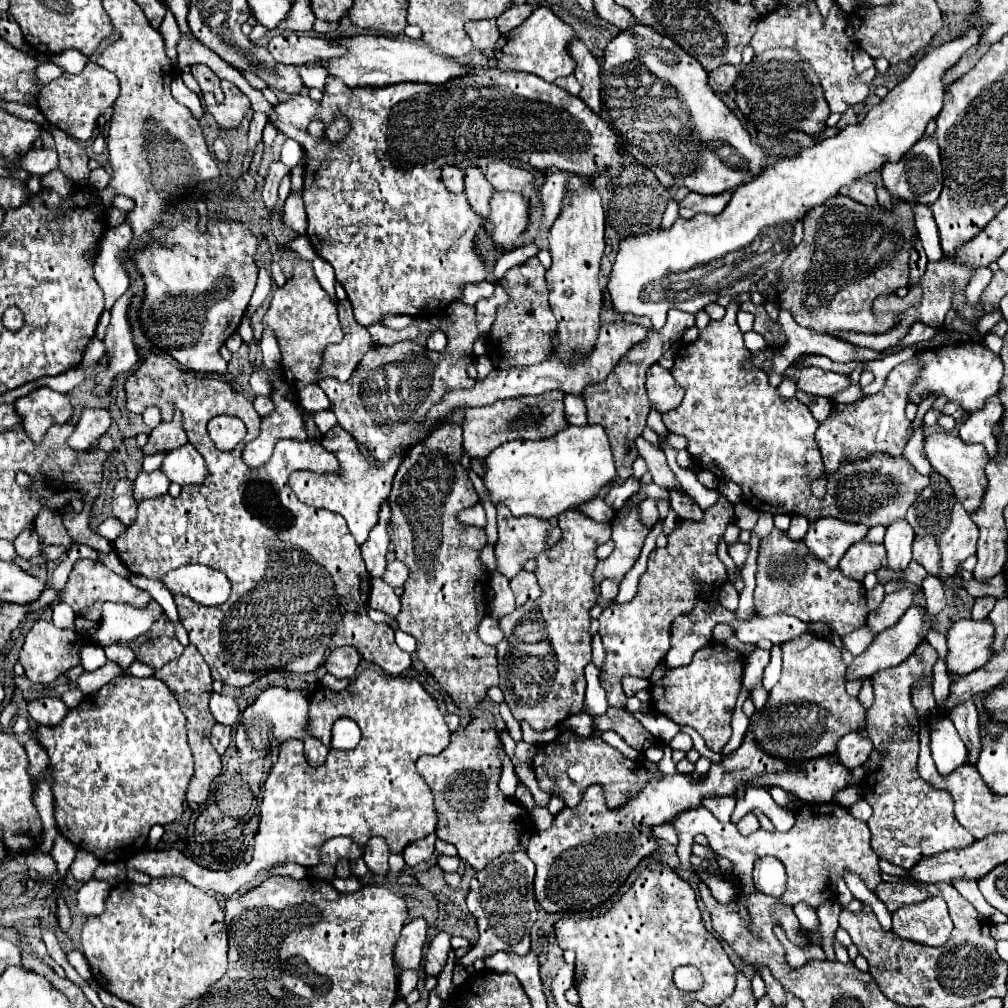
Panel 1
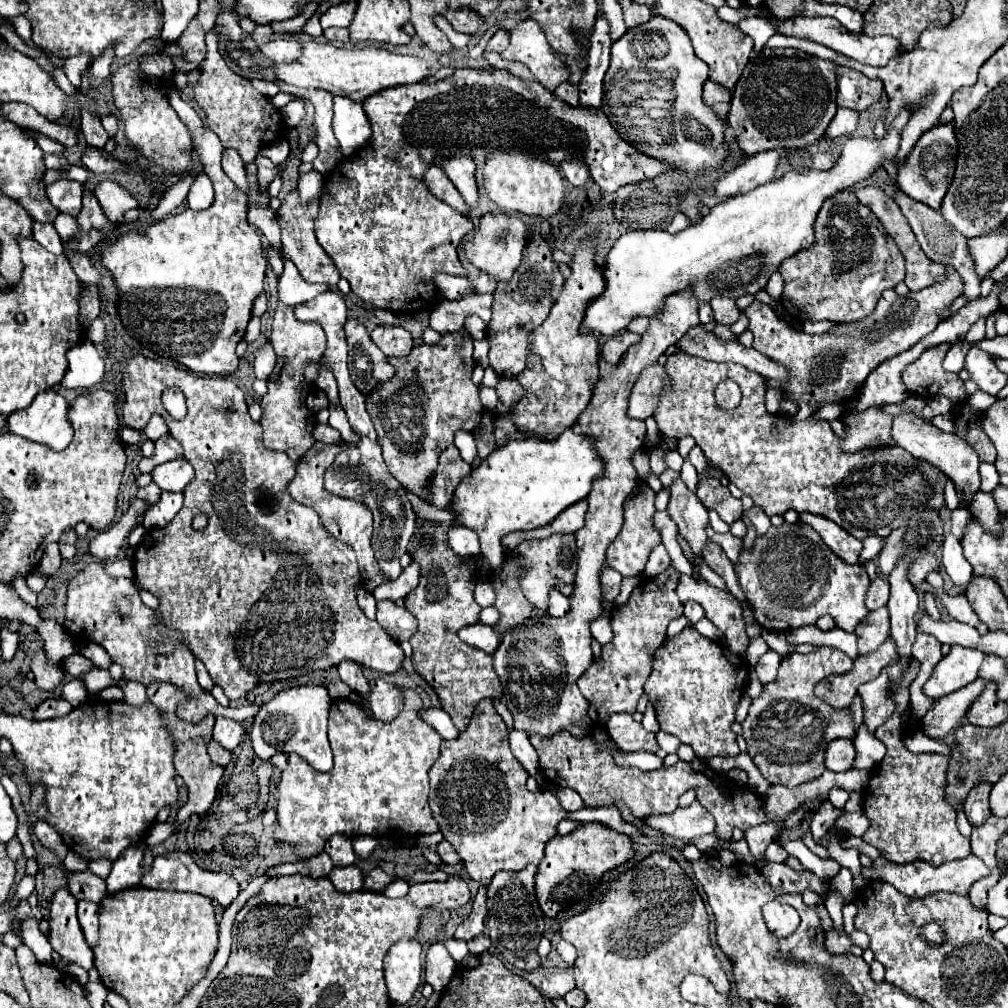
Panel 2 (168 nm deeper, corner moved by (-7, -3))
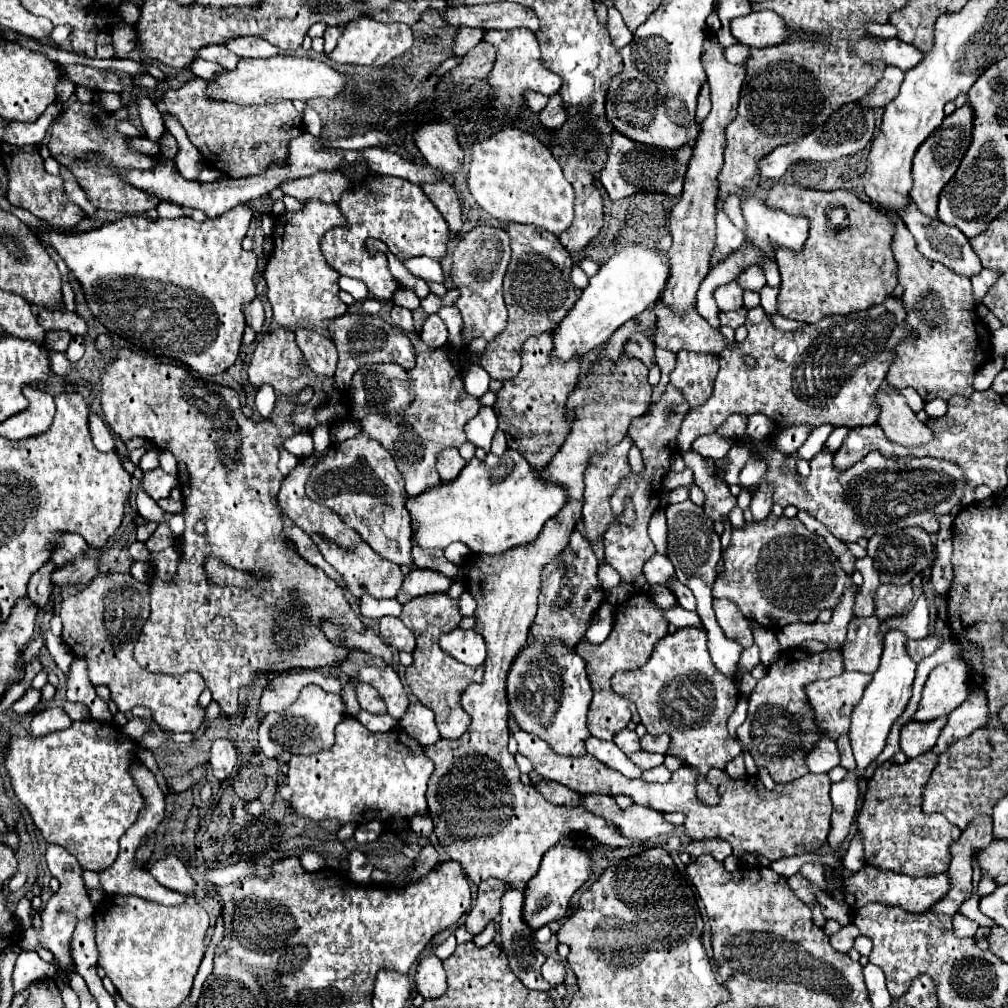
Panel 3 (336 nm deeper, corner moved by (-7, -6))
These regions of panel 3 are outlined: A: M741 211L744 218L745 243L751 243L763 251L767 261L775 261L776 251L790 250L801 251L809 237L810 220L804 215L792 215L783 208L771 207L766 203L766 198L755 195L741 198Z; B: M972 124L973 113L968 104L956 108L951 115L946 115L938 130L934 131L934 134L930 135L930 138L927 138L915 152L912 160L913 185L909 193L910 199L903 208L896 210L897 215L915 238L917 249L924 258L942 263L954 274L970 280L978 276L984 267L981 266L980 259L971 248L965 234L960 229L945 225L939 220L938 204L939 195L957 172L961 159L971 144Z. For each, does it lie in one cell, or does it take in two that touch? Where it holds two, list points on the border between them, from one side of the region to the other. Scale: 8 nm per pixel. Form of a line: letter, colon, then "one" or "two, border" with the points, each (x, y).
A: one
B: two, border (910, 197), (923, 213), (937, 218)

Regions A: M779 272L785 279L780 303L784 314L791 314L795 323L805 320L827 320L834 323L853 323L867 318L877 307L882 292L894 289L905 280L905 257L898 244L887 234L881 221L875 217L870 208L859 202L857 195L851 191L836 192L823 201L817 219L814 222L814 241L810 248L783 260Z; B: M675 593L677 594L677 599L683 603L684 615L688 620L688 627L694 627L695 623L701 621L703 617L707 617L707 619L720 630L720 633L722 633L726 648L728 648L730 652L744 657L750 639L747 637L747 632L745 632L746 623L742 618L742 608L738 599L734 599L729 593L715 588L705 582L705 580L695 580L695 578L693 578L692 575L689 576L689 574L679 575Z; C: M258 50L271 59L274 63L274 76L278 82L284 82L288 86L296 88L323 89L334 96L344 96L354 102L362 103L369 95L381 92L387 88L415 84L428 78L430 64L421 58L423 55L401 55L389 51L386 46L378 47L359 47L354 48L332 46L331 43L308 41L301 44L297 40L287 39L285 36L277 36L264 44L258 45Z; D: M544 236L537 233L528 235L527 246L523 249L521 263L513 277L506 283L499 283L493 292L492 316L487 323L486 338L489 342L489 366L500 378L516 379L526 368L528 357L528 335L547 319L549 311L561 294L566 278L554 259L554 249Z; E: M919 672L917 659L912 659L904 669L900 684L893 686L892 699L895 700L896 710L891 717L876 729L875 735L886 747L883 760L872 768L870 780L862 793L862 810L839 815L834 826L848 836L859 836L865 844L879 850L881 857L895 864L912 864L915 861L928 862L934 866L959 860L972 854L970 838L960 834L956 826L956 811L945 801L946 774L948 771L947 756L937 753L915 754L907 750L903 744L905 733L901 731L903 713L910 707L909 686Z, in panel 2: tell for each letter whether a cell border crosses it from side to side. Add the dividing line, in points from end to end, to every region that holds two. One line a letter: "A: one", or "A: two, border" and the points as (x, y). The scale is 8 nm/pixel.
A: one
B: two, border (683, 603), (693, 599), (700, 605), (705, 616)
C: two, border (302, 44), (301, 56), (299, 58), (289, 62), (274, 63)
D: one
E: two, border (862, 810), (869, 822), (862, 837)

